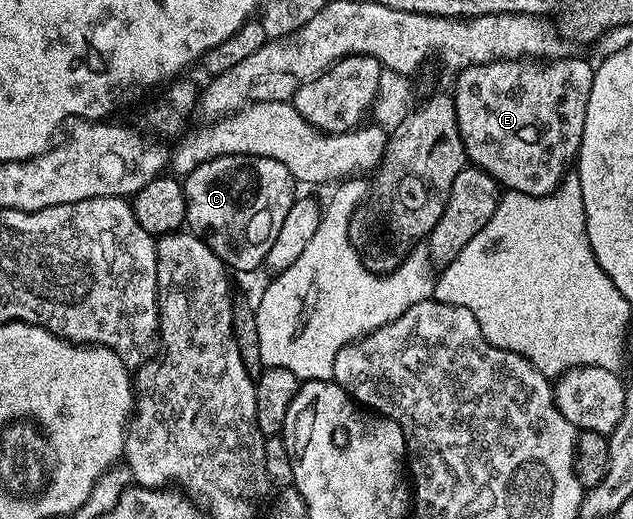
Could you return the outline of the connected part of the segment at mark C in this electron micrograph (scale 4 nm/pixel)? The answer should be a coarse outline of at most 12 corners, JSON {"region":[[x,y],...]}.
{"region":[[228,152],[183,181],[186,228],[253,272],[295,202],[277,159]]}

